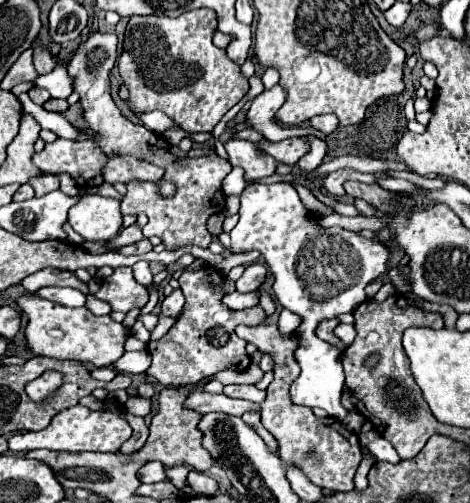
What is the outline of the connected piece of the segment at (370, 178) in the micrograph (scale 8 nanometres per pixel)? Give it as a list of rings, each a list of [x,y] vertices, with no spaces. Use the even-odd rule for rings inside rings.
[[[344,168],[344,170],[336,170],[332,174],[328,174],[326,178],[322,176],[320,182],[322,182],[322,188],[326,188],[326,192],[332,196],[343,196],[346,194],[343,184],[346,180],[358,180],[358,182],[366,182],[366,184],[372,184],[376,182],[376,174],[362,174],[358,170],[352,170],[352,168]]]

